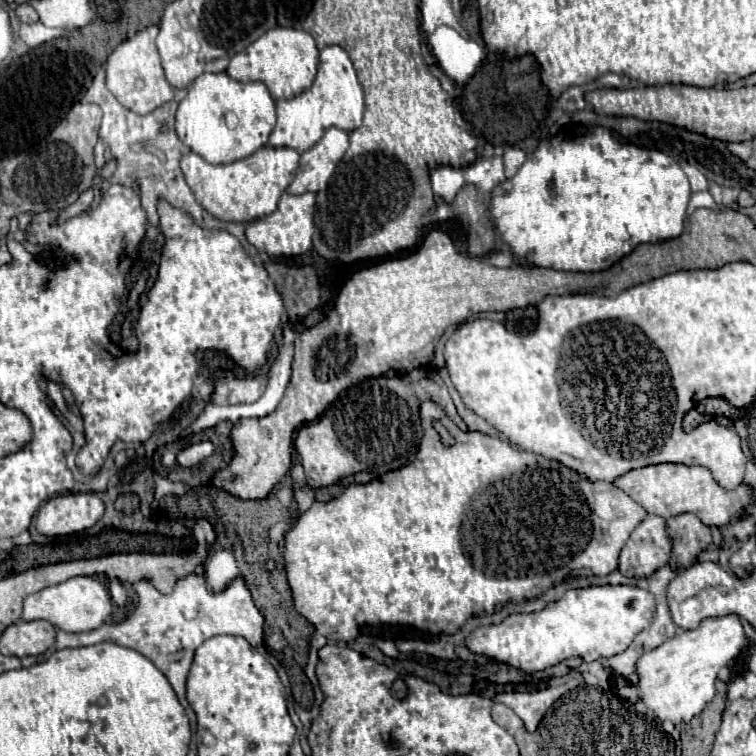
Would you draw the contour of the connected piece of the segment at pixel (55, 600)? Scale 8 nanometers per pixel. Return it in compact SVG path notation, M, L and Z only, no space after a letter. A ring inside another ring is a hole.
M76 576L66 582L48 586L36 594L30 594L24 600L24 620L48 620L56 628L64 632L88 632L100 628L104 620L112 614L112 600L110 592L104 584L90 576Z

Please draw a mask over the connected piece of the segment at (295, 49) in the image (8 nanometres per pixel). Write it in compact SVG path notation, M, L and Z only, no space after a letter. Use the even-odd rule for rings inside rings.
M272 28L264 36L260 36L254 44L250 44L244 52L238 52L226 74L238 82L262 82L274 100L288 100L302 94L314 82L318 70L318 48L314 38L296 28Z

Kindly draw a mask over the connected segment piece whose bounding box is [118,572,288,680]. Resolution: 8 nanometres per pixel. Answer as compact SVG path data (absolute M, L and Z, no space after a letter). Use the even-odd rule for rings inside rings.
M188 574L184 578L178 578L174 590L164 596L160 594L152 580L138 580L134 584L134 590L138 594L138 606L132 616L128 616L124 622L118 624L126 636L134 636L134 640L142 640L146 644L146 652L150 648L162 648L162 652L174 652L174 648L182 648L182 644L190 644L190 648L198 648L204 640L216 636L216 634L234 634L234 636L244 636L250 640L254 648L258 648L266 660L274 664L278 674L286 678L284 666L280 660L276 660L266 648L264 648L264 616L260 610L254 606L252 594L244 582L244 578L234 578L230 586L226 586L222 592L210 592L206 588L204 574Z

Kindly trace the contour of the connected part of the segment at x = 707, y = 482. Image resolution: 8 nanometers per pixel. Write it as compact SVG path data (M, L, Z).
M656 464L638 470L626 472L614 480L618 488L622 488L632 500L636 500L648 514L656 514L662 518L672 518L678 514L692 512L706 526L726 526L734 516L744 514L752 504L752 488L748 484L740 484L734 490L724 490L714 478L712 472L704 466L684 466L684 464Z

